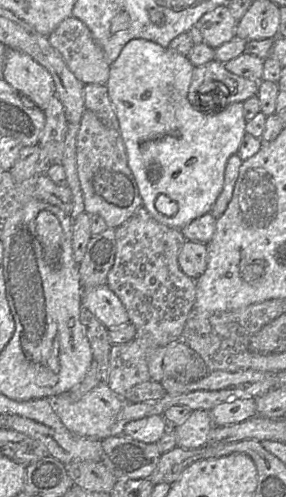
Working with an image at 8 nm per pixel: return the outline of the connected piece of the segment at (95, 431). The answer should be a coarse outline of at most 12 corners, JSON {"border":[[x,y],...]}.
{"border":[[107,383],[78,401],[51,399],[72,434],[100,440],[122,434],[125,401]]}

